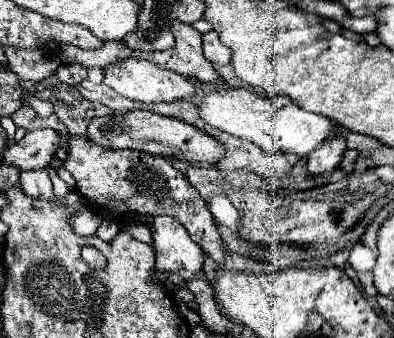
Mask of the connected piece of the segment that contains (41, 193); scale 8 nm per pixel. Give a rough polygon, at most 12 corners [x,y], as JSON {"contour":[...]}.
{"contour":[[47,169],[21,171],[19,185],[29,197],[53,199]]}

